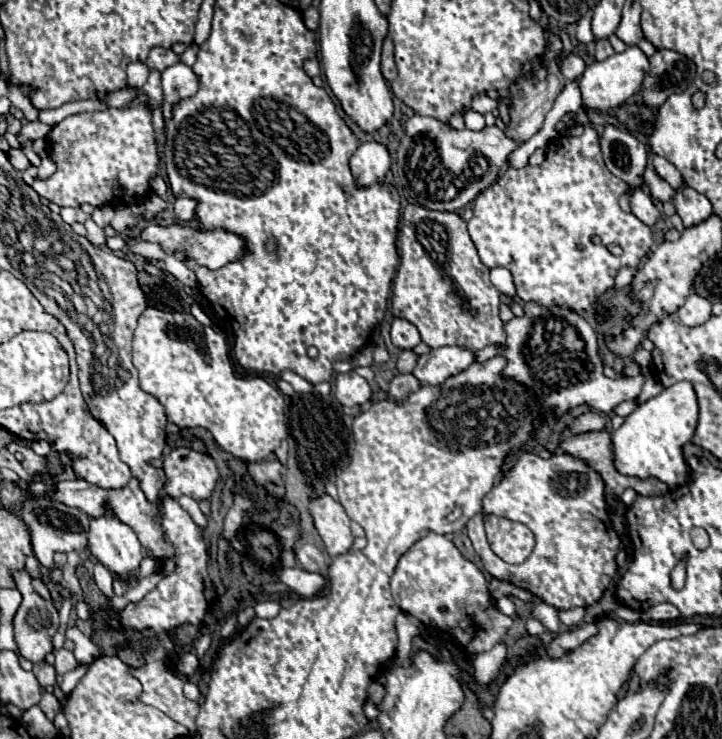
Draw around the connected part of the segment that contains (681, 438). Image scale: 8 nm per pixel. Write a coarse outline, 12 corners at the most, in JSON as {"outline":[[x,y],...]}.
{"outline":[[690,382],[640,404],[612,434],[614,468],[686,482],[698,422]]}

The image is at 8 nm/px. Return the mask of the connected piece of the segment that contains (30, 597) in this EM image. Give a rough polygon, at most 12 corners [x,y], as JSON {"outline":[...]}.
{"outline":[[26,570],[18,572],[22,604],[14,616],[18,650],[30,662],[54,650],[60,618]]}

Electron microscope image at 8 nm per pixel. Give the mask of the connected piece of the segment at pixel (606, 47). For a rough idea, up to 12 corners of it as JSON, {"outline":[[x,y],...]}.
{"outline":[[608,38],[596,40],[596,60],[612,56]]}

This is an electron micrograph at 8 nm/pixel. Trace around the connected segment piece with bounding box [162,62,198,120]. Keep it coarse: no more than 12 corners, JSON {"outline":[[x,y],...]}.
{"outline":[[176,62],[162,72],[170,120],[172,104],[198,90],[198,78],[190,66]]}

